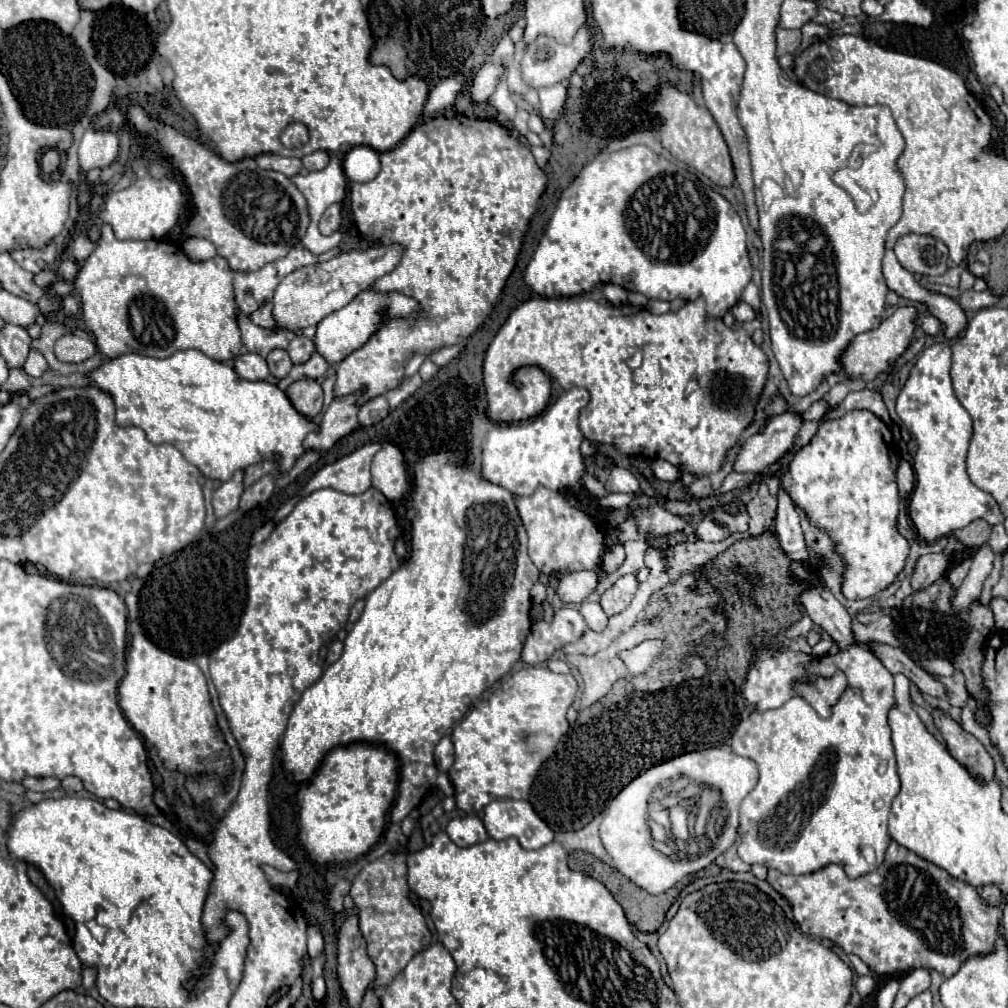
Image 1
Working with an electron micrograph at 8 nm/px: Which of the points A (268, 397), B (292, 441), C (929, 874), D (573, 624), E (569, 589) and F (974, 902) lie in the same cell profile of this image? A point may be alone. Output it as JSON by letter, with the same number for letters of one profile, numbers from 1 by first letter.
{"A":1,"B":1,"C":2,"D":3,"E":4,"F":2}

